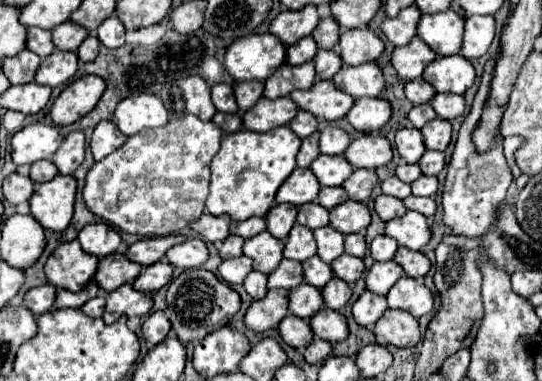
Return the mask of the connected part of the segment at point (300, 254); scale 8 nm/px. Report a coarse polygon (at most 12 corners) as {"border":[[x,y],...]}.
{"border":[[296,225],[284,257],[306,261],[316,255],[312,229]]}

